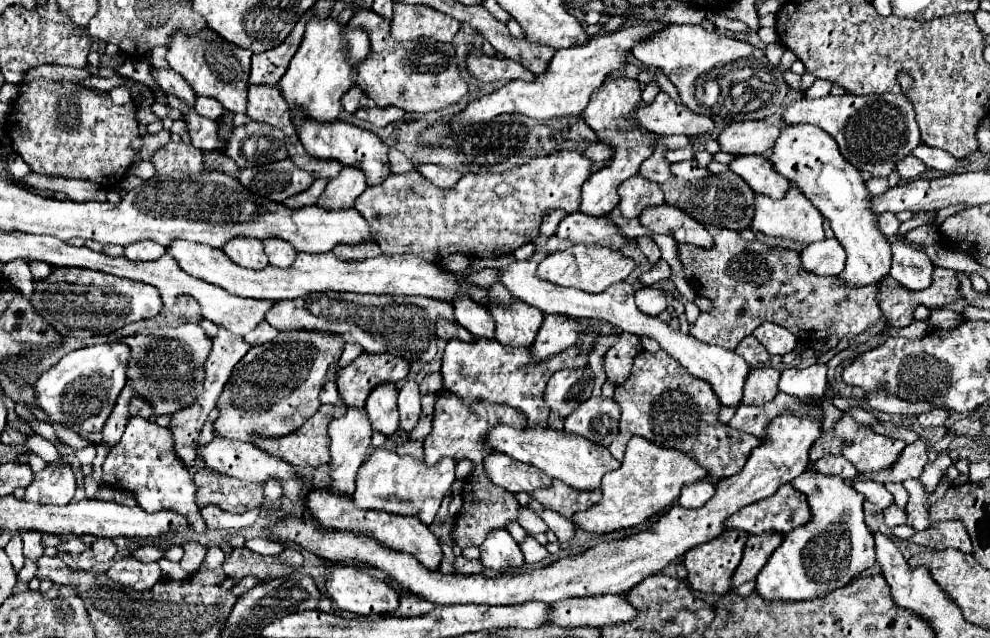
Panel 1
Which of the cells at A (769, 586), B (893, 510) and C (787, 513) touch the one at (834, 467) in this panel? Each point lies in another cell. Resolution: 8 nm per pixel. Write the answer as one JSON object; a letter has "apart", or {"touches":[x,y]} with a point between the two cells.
{"A":{"touches":[829,474]},"B":"apart","C":"apart"}

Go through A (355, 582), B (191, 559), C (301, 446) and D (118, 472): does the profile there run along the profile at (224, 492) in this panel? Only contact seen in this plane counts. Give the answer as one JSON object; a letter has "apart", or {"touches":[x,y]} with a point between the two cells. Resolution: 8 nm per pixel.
{"A":"apart","B":"apart","C":"apart","D":{"touches":[195,494]}}

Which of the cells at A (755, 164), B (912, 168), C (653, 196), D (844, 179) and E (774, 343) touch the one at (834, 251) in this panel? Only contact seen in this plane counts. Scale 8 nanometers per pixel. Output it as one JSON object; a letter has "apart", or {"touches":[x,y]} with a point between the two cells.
{"A":"apart","B":"apart","C":"apart","D":{"touches":[844,252]},"E":"apart"}

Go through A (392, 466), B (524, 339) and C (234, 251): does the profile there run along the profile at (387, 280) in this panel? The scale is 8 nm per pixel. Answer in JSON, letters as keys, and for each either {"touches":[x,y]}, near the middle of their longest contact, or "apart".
{"A":"apart","B":{"touches":[488,297]},"C":{"touches":[239,264]}}

